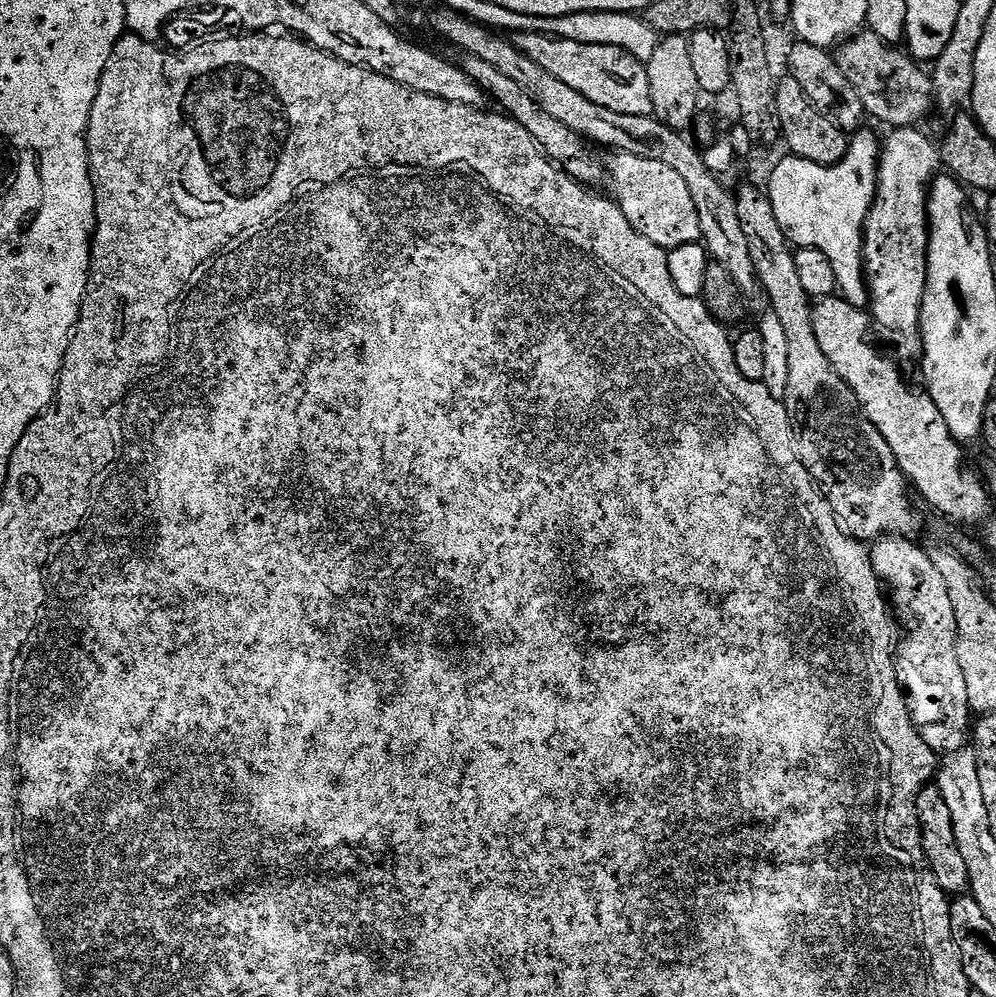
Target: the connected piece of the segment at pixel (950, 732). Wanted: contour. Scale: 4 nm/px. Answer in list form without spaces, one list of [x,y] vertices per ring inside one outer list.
[[[895,534],[877,539],[870,548],[872,569],[887,587],[888,584],[892,587],[897,602],[904,607],[912,623],[912,629],[904,645],[901,648],[899,645],[895,657],[896,679],[904,689],[912,724],[932,752],[947,754],[965,747],[969,741],[974,713],[968,707],[966,677],[962,675],[962,662],[958,662],[956,619],[950,590],[946,590],[942,574],[938,574],[927,551],[923,547],[920,549],[914,541]]]

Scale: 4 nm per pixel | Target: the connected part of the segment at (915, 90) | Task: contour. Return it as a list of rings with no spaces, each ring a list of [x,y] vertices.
[[[861,30],[855,36],[849,36],[835,49],[836,64],[846,74],[846,82],[854,86],[858,98],[862,98],[862,106],[869,117],[872,116],[880,124],[888,124],[889,129],[910,128],[919,125],[920,119],[934,108],[934,89],[932,77],[927,71],[923,72],[921,65],[899,47],[882,42],[878,34]]]

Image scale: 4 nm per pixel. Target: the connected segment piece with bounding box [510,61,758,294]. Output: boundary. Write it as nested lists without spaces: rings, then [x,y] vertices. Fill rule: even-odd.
[[[528,61],[519,62],[510,68],[514,82],[522,88],[528,98],[535,104],[566,126],[574,130],[585,141],[598,143],[614,152],[634,154],[647,160],[660,161],[664,166],[677,171],[686,181],[690,189],[690,198],[694,198],[694,210],[698,210],[700,223],[700,240],[709,257],[715,263],[721,264],[734,278],[741,293],[757,291],[758,281],[754,262],[750,258],[750,248],[746,246],[746,236],[742,234],[742,224],[738,222],[736,200],[731,191],[724,189],[724,180],[719,175],[708,170],[701,151],[696,150],[677,129],[661,123],[653,115],[630,115],[615,113],[606,106],[595,105],[590,99],[571,89],[566,82],[561,82],[552,74],[547,74],[542,66]],[[594,141],[594,142],[593,142]]]

